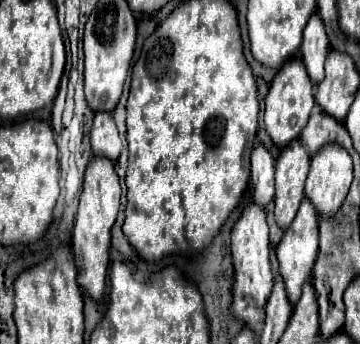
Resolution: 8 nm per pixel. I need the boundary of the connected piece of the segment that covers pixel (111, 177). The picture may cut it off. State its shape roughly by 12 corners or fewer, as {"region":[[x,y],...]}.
{"region":[[112,160],[86,166],[72,252],[78,284],[104,294],[120,206]]}

